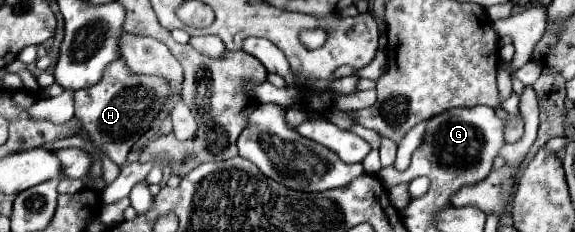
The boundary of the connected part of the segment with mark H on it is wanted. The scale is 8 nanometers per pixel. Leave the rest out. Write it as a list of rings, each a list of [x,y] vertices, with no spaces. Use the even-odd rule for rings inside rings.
[[[123,59],[109,63],[99,83],[93,87],[75,91],[75,119],[81,123],[81,131],[87,133],[89,141],[111,161],[123,165],[127,159],[129,149],[141,137],[159,109],[165,105],[167,97],[173,91],[169,89],[167,81],[157,75],[133,75],[129,73]]]

